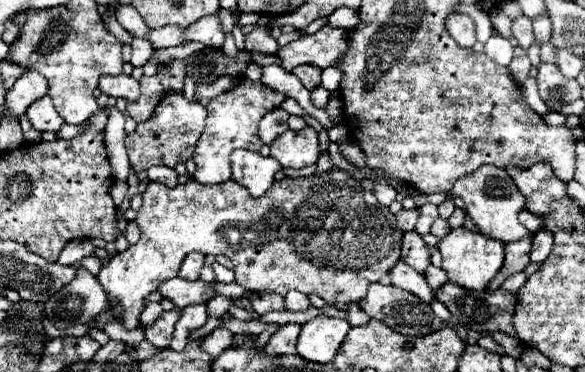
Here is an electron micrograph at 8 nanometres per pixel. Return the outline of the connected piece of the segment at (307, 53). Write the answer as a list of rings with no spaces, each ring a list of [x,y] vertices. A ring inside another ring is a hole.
[[[325,25],[313,35],[305,35],[297,41],[291,41],[277,53],[277,57],[281,59],[281,67],[285,71],[293,71],[295,67],[305,63],[317,65],[319,69],[335,65],[337,57],[345,53],[345,33],[345,29],[341,31]]]

